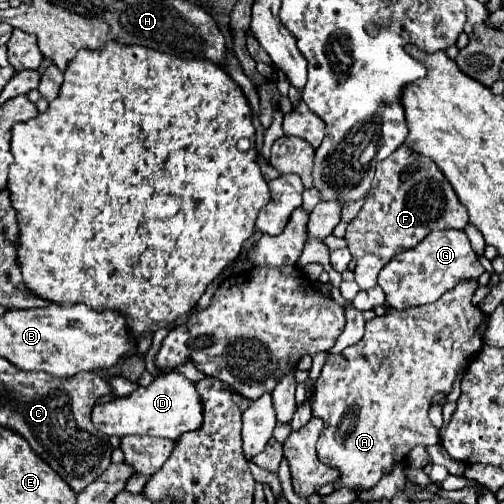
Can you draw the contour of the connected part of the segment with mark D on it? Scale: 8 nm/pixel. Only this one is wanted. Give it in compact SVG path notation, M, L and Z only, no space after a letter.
M167 372L167 376L157 376L149 386L139 386L127 398L115 398L107 404L97 404L93 408L93 424L99 432L107 436L161 436L177 440L181 434L197 430L203 422L201 398L195 384L189 382L179 372Z

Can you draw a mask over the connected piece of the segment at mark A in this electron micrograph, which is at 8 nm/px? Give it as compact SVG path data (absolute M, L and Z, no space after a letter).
M461 280L433 304L413 306L401 312L389 306L383 316L375 316L365 324L365 336L359 344L345 348L341 354L327 356L313 394L313 416L323 418L325 422L323 434L317 442L319 458L341 470L341 478L335 488L345 486L371 490L397 460L407 458L413 446L439 442L439 430L427 418L431 400L435 394L451 394L457 376L485 344L489 316L473 304L477 288L477 280Z

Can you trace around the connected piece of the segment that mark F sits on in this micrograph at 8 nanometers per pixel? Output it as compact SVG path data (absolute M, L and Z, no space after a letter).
M399 146L395 154L379 162L375 182L365 198L359 214L347 224L345 242L357 260L355 282L361 290L377 284L379 270L399 252L417 246L433 230L465 228L469 224L467 210L459 202L447 178L429 160L415 154L409 146Z

